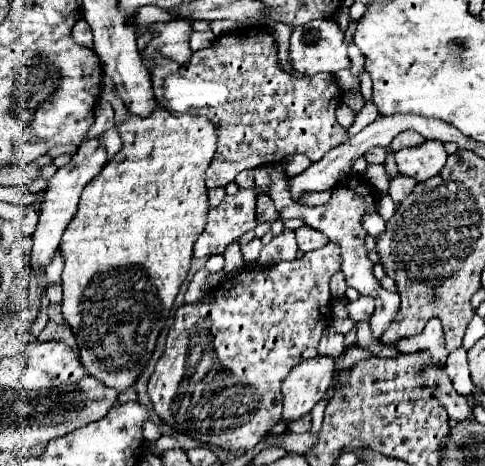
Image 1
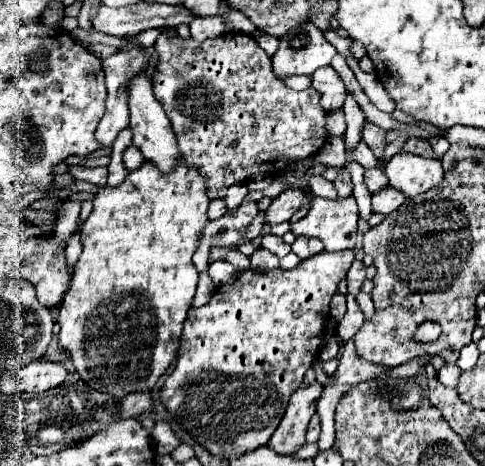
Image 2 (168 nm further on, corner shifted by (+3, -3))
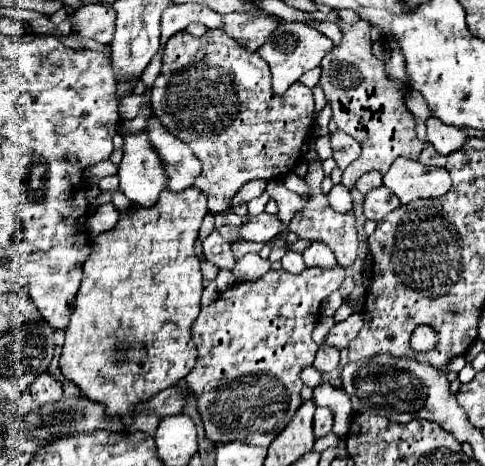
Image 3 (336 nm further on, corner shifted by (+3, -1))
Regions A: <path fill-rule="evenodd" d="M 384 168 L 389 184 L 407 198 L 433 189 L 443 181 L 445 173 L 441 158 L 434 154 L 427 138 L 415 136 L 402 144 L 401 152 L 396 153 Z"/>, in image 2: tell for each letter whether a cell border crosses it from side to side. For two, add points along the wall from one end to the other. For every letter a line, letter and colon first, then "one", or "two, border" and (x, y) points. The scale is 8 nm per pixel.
A: two, border (401, 152), (409, 151), (422, 156), (436, 158)

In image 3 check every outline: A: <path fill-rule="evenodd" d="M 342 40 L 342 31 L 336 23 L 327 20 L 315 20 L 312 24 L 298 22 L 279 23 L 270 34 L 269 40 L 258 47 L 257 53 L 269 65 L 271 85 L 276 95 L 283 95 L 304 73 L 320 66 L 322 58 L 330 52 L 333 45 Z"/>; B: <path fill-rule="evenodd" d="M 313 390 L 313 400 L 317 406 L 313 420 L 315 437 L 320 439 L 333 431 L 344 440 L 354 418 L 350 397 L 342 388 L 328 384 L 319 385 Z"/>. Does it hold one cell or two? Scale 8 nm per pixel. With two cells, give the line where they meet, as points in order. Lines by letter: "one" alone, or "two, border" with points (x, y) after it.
A: two, border (309, 25), (324, 34), (333, 44)
B: two, border (317, 406), (325, 406), (331, 410), (333, 413), (333, 430)

